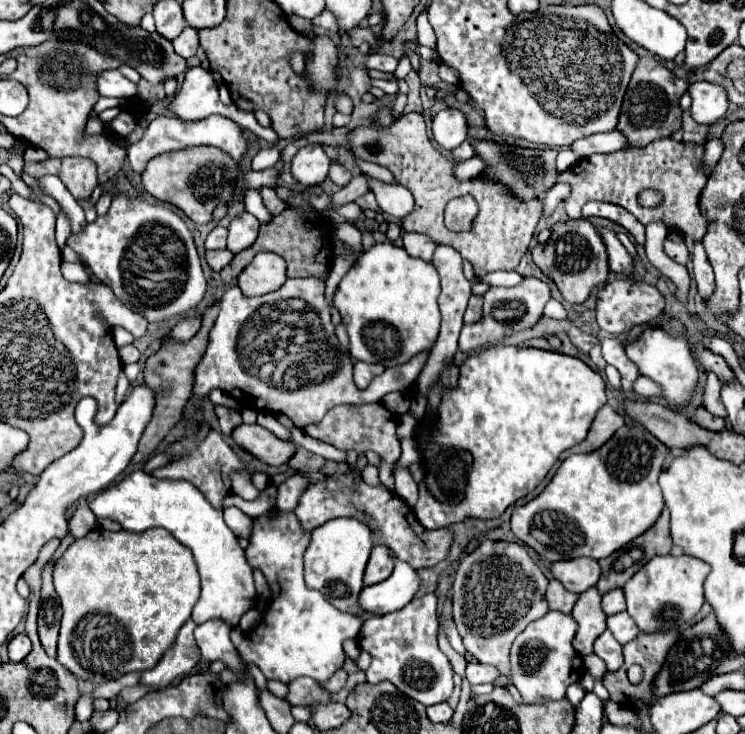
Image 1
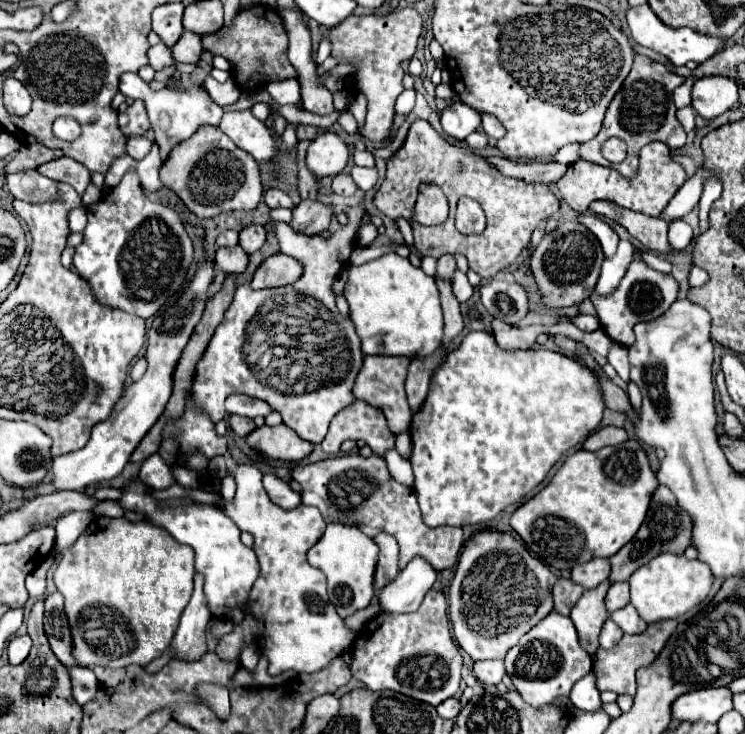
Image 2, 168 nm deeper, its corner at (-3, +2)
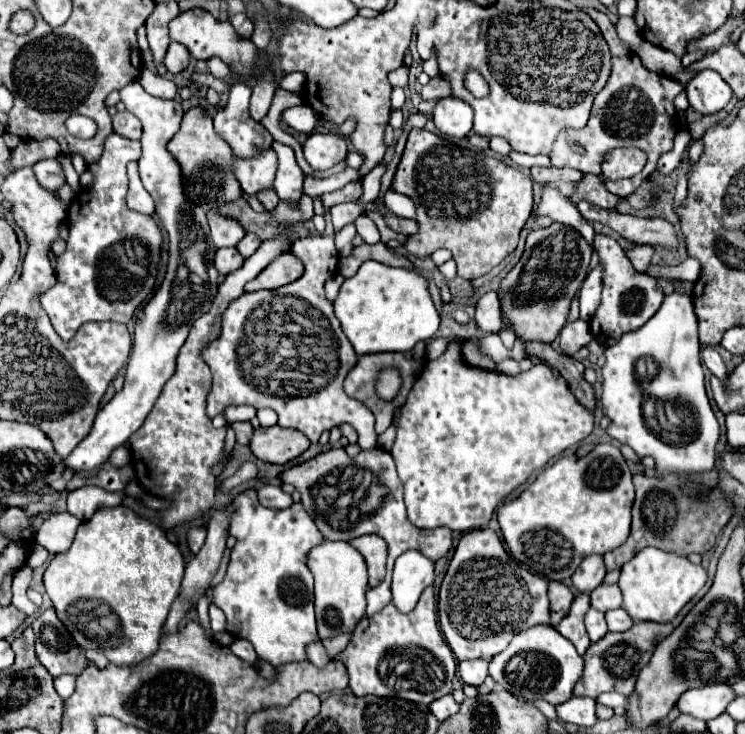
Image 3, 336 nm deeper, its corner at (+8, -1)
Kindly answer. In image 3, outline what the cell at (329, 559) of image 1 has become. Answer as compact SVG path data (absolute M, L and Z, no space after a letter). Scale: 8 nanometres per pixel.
M329 542L315 546L309 552L309 568L315 576L315 616L319 640L333 638L341 632L353 632L365 616L367 592L367 566L363 556L349 546L349 542Z

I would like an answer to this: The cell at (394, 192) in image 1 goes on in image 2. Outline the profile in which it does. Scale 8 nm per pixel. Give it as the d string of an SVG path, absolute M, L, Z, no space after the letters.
M352 167L352 179L356 181L356 185L362 189L362 191L368 191L370 187L374 187L374 183L378 180L378 171L376 167Z

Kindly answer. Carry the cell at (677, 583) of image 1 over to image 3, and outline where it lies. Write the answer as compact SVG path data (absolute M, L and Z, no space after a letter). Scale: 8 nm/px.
M645 548L641 550L641 554L635 554L635 558L631 558L631 562L621 568L619 578L619 588L623 592L623 608L635 622L671 622L681 612L681 608L703 588L703 584L703 566L695 566L687 558L669 554L659 548Z

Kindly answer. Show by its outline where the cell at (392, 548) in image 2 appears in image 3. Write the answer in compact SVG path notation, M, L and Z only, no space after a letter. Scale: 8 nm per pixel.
M369 534L369 536L359 536L359 538L351 540L351 546L355 550L359 550L367 562L369 586L381 584L381 578L385 578L385 560L387 560L385 540L377 534Z

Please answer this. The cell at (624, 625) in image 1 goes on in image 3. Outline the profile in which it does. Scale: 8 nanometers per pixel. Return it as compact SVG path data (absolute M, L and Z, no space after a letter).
M623 608L609 610L609 612L605 614L605 618L607 618L607 626L609 626L611 632L625 632L625 630L629 630L629 628L633 626L631 616L629 616Z

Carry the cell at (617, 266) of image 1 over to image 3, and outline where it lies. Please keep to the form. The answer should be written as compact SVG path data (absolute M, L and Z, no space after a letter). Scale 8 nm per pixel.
M541 184L541 200L537 206L537 214L549 216L553 222L567 224L567 226L575 228L587 242L593 242L595 230L573 206L573 200L549 184Z

